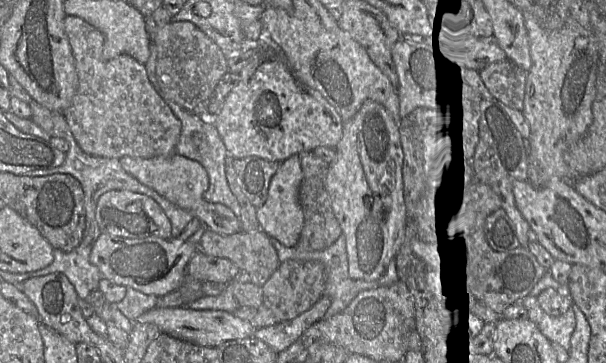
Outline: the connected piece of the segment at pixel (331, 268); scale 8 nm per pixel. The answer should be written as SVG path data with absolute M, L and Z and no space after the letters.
M341 234L328 248L316 251L286 247L275 238L270 238L280 262L287 260L319 261L326 268L326 286L323 295L331 300L331 305L323 319L342 312L354 297L363 290L377 288L377 281L353 280L348 274L348 259L345 236Z

